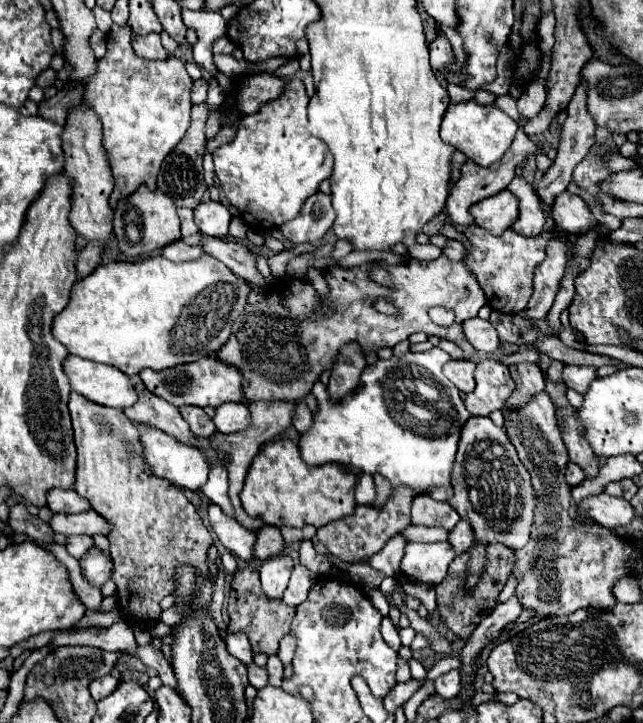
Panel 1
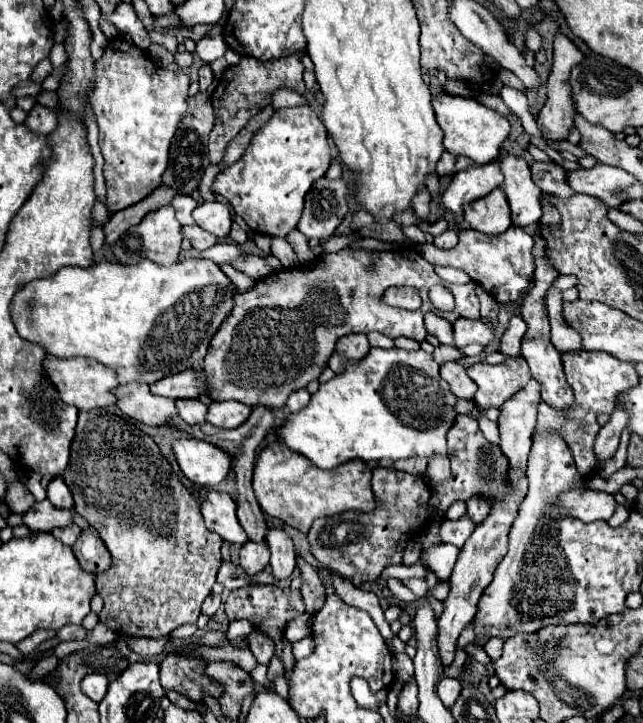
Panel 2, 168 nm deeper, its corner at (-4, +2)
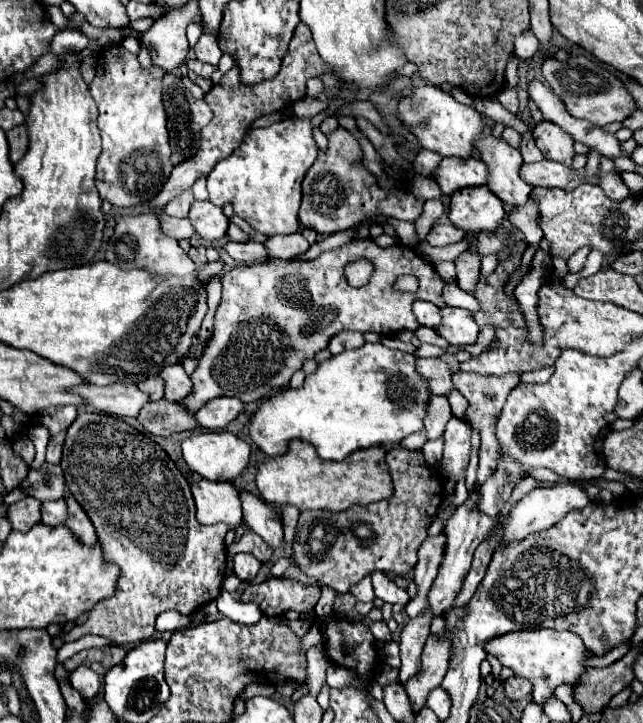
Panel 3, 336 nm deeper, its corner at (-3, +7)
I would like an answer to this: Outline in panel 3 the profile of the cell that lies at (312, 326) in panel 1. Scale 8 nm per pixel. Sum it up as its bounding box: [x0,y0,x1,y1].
[185,238,445,412]

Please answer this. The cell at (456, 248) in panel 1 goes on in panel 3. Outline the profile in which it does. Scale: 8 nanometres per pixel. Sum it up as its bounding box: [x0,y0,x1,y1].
[427,224,465,246]

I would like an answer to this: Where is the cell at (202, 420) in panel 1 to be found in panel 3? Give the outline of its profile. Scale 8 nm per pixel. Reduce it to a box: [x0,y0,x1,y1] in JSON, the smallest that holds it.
[159,364,193,402]

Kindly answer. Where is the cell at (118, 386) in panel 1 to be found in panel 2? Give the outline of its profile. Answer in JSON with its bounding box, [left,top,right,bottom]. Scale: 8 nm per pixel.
[42,355,118,411]

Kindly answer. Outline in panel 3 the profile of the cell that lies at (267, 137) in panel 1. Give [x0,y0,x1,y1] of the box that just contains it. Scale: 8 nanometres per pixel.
[207,116,317,234]

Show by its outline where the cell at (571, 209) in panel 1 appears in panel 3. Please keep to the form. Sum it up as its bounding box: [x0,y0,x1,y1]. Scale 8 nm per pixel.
[519,132,545,162]

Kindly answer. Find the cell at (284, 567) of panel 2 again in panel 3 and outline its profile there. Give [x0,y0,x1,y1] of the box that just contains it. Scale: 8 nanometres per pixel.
[241,492,283,550]

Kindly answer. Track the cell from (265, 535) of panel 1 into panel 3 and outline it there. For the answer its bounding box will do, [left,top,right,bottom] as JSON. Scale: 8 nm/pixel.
[233,554,261,580]

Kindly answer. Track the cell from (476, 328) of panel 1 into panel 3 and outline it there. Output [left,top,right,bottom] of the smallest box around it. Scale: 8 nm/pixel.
[437,306,479,344]

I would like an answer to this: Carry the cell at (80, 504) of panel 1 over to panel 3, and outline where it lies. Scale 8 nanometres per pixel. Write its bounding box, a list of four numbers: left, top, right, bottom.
[21,464,65,502]

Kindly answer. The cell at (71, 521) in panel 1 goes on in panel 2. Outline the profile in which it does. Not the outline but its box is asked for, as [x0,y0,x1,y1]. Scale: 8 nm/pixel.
[22,499,72,531]

